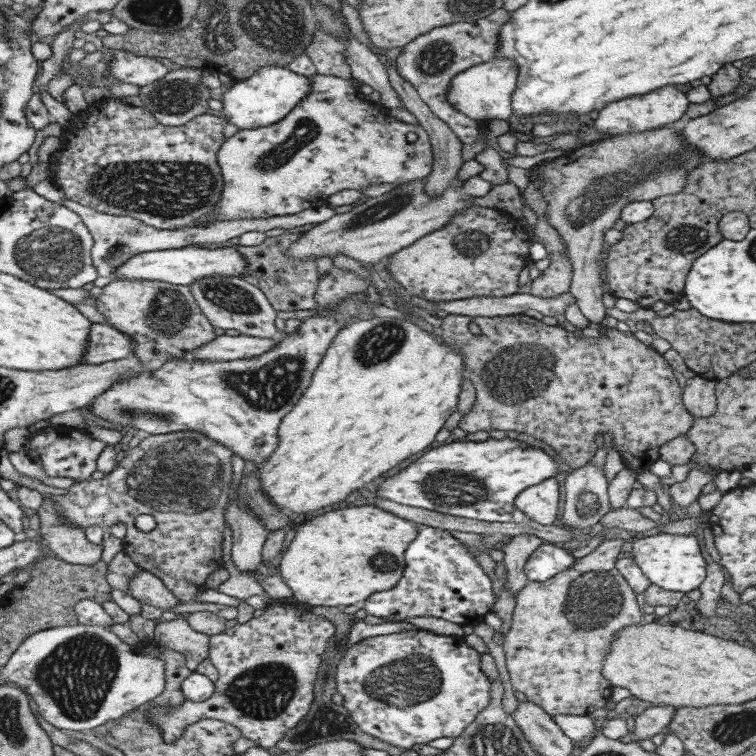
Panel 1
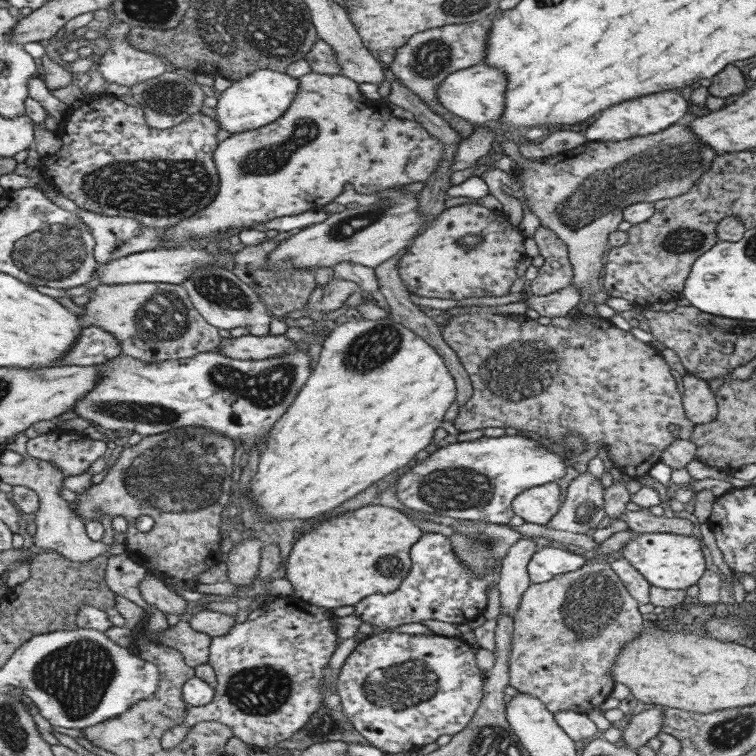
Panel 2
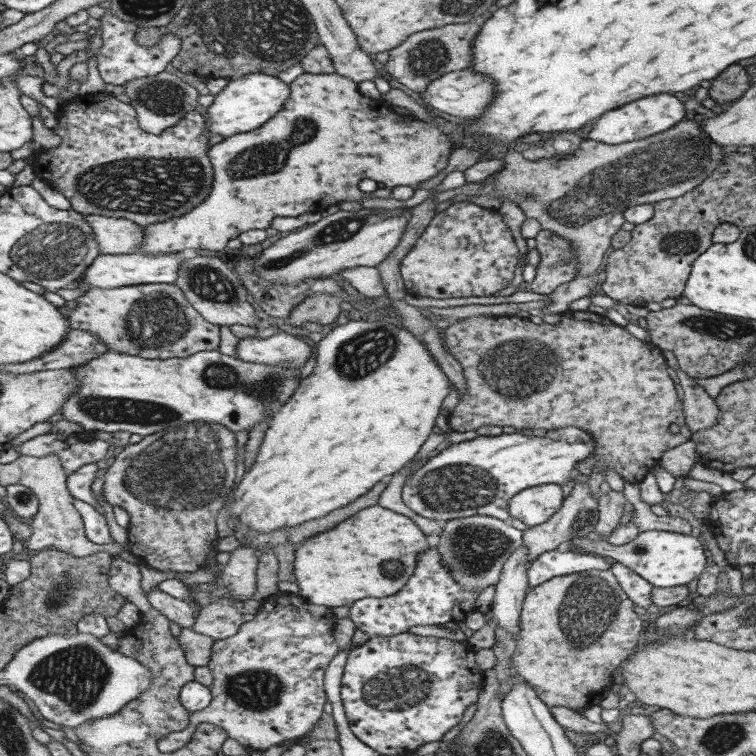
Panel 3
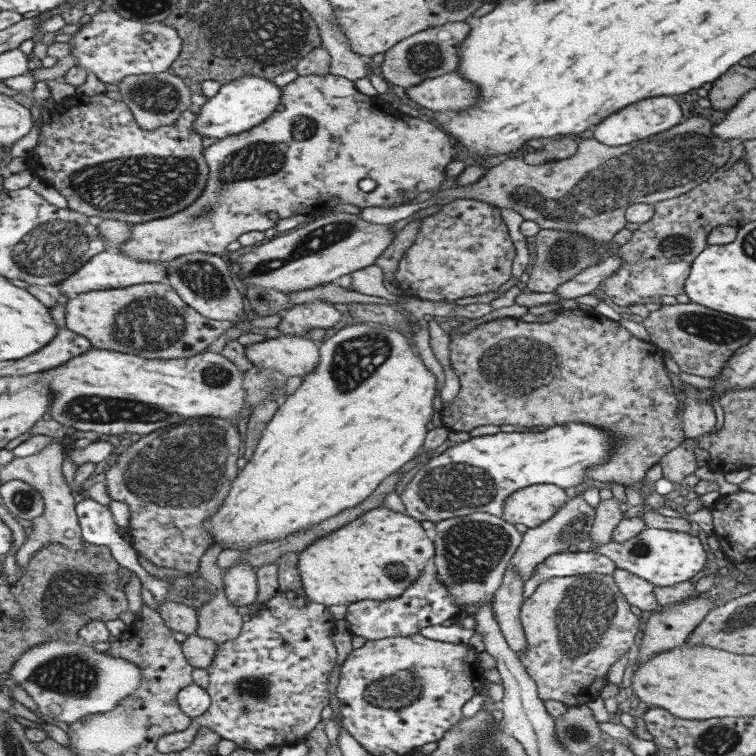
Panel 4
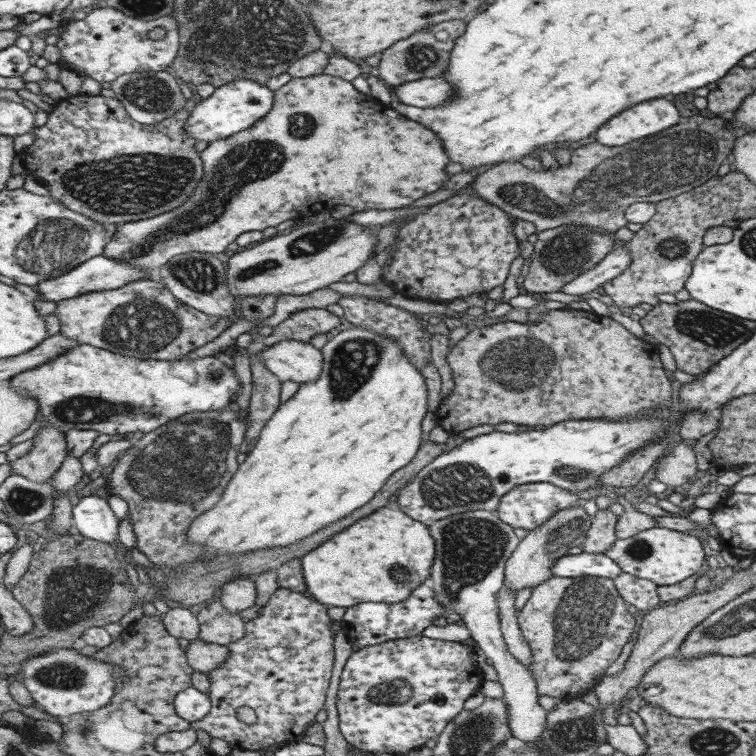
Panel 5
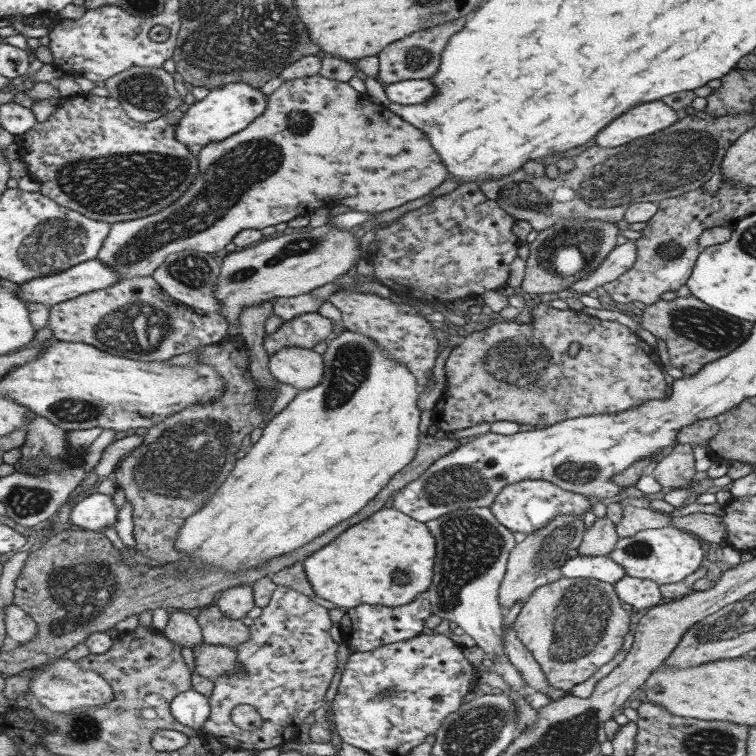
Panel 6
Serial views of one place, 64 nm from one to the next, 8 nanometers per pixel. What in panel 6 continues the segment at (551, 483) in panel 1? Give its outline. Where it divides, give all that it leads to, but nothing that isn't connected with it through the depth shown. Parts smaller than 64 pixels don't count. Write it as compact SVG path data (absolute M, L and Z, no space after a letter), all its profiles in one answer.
M521 480L503 486L497 496L491 502L491 513L497 522L505 526L511 532L531 532L545 526L557 515L579 515L583 516L586 510L591 509L591 504L581 494L561 490L558 486L547 482L547 480Z

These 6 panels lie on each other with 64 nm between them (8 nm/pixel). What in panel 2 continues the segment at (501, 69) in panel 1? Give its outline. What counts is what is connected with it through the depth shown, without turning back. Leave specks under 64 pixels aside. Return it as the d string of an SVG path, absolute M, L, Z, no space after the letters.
M479 64L448 74L437 86L437 101L441 108L468 120L478 126L487 121L495 121L503 114L503 92L505 92L505 74L491 65Z

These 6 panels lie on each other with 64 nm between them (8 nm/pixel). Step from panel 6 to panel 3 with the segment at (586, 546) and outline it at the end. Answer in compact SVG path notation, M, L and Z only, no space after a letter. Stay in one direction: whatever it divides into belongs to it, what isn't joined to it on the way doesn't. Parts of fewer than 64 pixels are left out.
M610 489L606 494L599 495L597 499L597 509L599 509L599 518L591 531L591 535L596 538L606 540L607 535L618 526L623 514L623 504L625 498L620 492Z

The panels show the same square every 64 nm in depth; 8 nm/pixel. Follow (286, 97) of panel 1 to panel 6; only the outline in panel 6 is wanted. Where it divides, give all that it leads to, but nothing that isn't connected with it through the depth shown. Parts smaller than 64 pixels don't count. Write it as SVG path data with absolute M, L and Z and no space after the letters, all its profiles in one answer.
M232 82L211 89L201 100L191 103L175 126L177 141L190 146L217 142L243 130L267 106L268 95L247 83Z

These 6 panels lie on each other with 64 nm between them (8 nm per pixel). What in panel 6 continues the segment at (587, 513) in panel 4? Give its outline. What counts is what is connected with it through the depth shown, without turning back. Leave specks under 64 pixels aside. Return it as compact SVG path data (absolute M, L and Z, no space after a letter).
M557 515L545 526L526 534L523 541L509 551L505 572L497 592L497 603L501 610L509 610L517 601L524 602L535 588L553 582L561 577L561 563L567 559L567 552L577 549L582 540L585 526L579 515Z

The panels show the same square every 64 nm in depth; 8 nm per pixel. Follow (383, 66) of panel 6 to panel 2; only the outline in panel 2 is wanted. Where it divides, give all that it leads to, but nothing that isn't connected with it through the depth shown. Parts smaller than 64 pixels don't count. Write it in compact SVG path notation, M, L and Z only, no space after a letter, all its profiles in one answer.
M497 10L497 14L492 14L475 22L446 24L417 32L417 34L410 36L403 46L394 50L394 58L387 65L388 70L394 74L395 78L413 91L436 115L439 114L445 122L448 122L453 130L461 136L461 140L471 136L475 125L447 111L447 109L441 108L441 103L435 99L437 98L435 92L437 92L439 82L443 82L448 74L469 68L483 61L489 26L499 16L501 16L501 11Z

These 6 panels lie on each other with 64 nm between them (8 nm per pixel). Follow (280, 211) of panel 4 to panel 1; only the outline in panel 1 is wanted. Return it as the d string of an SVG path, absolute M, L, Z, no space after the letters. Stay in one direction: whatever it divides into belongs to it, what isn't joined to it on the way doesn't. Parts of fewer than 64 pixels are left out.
M311 74L309 81L309 94L297 102L297 106L293 106L293 109L289 110L289 114L281 118L280 121L274 122L267 126L260 126L252 129L239 129L232 136L225 138L221 142L216 152L217 165L220 169L222 177L222 194L217 207L207 216L199 218L199 228L205 228L210 226L215 221L231 220L231 219L243 219L243 218L267 218L269 216L285 216L296 214L301 210L307 210L309 208L317 208L322 204L325 204L325 200L330 195L341 191L344 188L353 188L353 190L360 191L374 184L402 184L403 182L415 181L417 178L425 178L430 174L433 164L433 152L431 142L427 133L420 127L419 124L408 124L396 120L388 113L388 109L381 104L374 106L371 102L365 100L365 96L362 95L357 88L354 87L353 82L347 78L337 78L335 76Z

